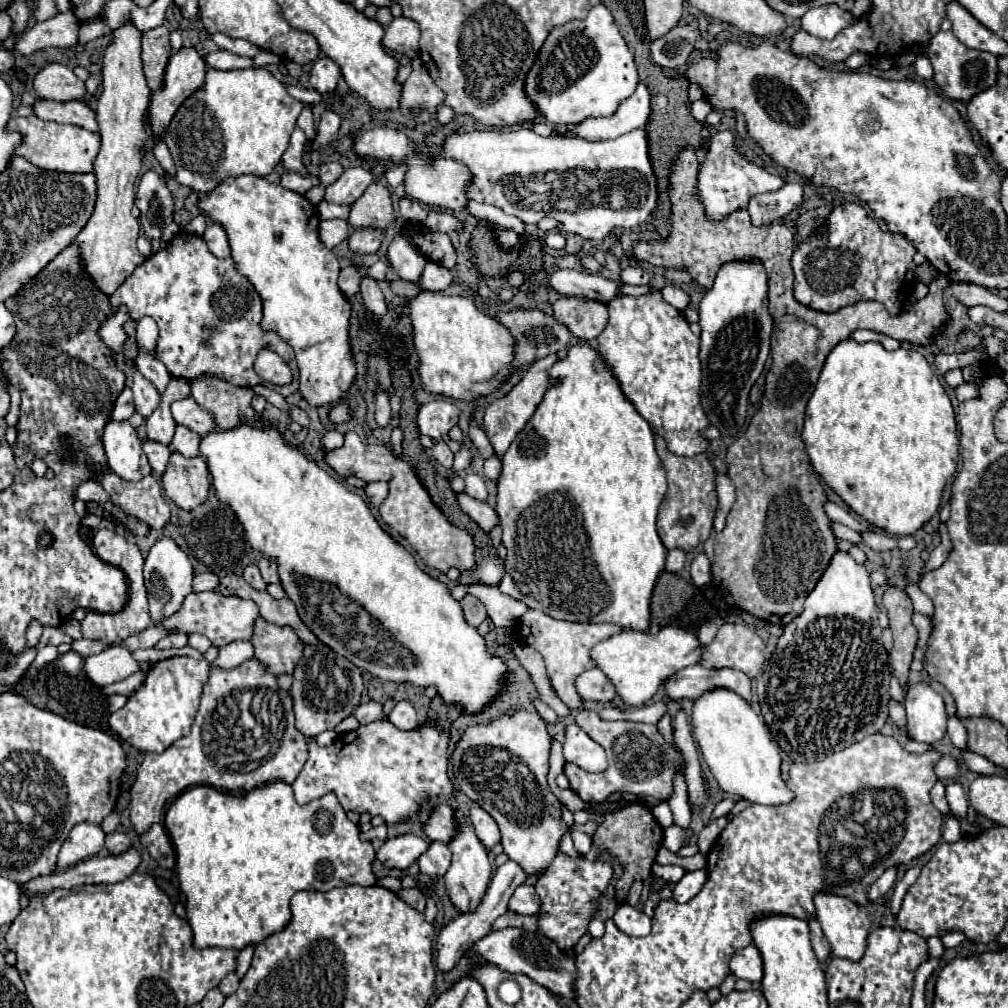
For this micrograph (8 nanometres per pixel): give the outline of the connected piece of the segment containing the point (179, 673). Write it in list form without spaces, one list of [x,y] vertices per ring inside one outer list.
[[[172,657],[158,661],[150,667],[142,687],[128,697],[126,705],[108,717],[110,729],[144,753],[162,753],[174,741],[190,733],[194,715],[198,711],[198,699],[208,681],[210,663],[192,657]]]

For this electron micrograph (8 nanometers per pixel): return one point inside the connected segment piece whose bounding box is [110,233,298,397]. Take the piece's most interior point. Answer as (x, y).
(208, 314)

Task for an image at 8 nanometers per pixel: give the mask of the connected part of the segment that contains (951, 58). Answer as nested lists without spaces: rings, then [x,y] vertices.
[[[938,31],[928,47],[928,57],[934,69],[934,81],[942,93],[952,101],[970,101],[974,95],[986,91],[998,81],[998,57],[992,53],[976,51],[956,39],[952,31]]]

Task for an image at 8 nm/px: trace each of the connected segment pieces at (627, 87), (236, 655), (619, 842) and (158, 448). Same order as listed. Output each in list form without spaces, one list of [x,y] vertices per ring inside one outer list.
[[[598,3],[586,19],[572,19],[548,33],[526,75],[524,93],[548,123],[574,125],[590,115],[612,115],[618,103],[634,93],[636,85],[634,55],[626,47],[612,13]]]
[[[232,641],[224,647],[218,647],[218,657],[214,659],[212,665],[228,671],[252,657],[254,657],[254,647],[250,647],[250,641]]]
[[[628,805],[626,809],[622,811],[616,811],[616,813],[608,813],[604,823],[594,831],[592,835],[592,843],[600,849],[606,849],[610,855],[614,855],[620,865],[622,865],[622,875],[620,879],[614,883],[614,895],[618,899],[618,905],[626,903],[624,899],[628,897],[628,889],[630,885],[640,879],[640,881],[646,881],[650,875],[652,875],[652,865],[654,865],[654,857],[662,845],[662,829],[660,825],[656,823],[656,841],[654,841],[654,817],[652,813],[642,807],[642,805]]]
[[[146,439],[146,441],[142,443],[142,449],[144,449],[144,453],[148,455],[148,463],[150,463],[152,471],[162,473],[162,471],[168,467],[168,459],[170,459],[170,447],[168,447],[168,445],[162,445],[162,443],[158,443],[158,441]]]

